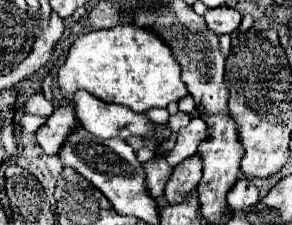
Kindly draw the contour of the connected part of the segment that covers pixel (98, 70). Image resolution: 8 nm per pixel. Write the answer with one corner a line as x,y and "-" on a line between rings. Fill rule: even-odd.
122,23
112,29
80,35
72,43
66,63
58,69
58,85
64,99
70,99
78,89
86,89
106,103
118,103
138,113
152,107
166,107
188,95
170,47
154,31
138,27
136,23

